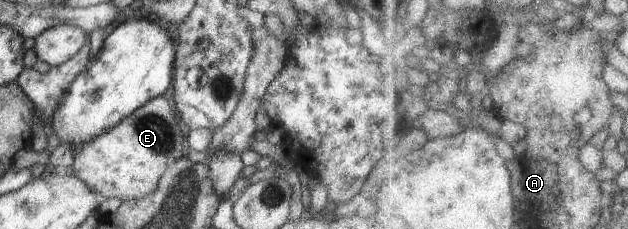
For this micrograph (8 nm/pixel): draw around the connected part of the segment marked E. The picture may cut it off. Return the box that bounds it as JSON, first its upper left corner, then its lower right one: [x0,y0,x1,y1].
[72,96,187,200]

